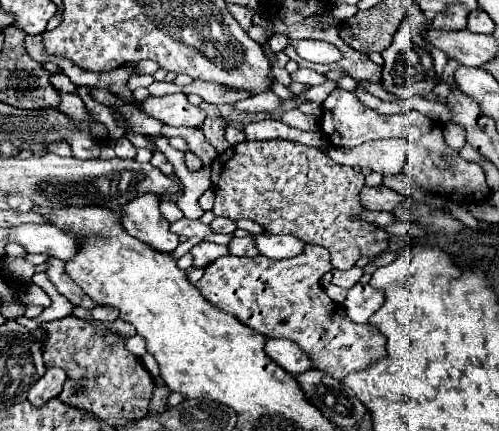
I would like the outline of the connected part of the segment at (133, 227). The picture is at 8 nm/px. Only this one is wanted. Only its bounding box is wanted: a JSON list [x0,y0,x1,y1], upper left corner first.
[121,194,179,252]

